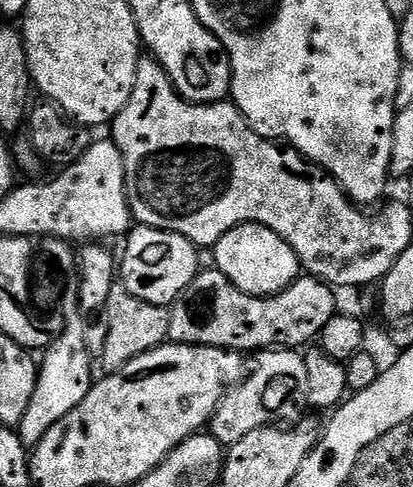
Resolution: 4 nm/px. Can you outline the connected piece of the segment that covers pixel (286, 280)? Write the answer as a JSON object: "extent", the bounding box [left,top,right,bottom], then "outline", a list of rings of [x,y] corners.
{"extent":[215,224,301,296],"outline":[[[239,224],[229,234],[225,234],[215,244],[215,268],[237,290],[254,296],[272,296],[281,290],[285,290],[298,280],[301,275],[301,265],[297,254],[273,230],[269,230],[260,224]]]}

